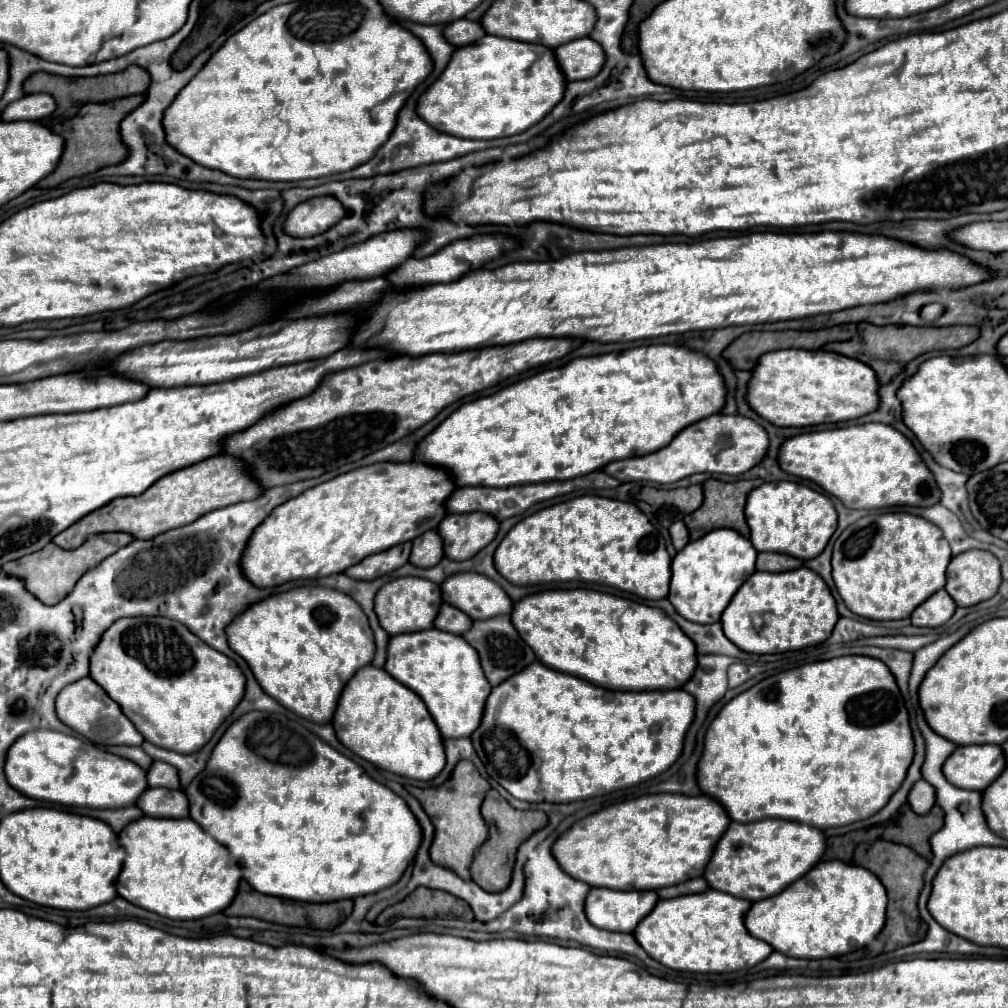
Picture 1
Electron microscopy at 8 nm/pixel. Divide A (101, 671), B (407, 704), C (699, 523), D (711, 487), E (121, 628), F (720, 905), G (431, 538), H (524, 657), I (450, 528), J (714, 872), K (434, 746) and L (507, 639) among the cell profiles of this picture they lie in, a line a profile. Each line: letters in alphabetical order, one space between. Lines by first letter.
A E
B K
C D
F
G
H L
I
J

